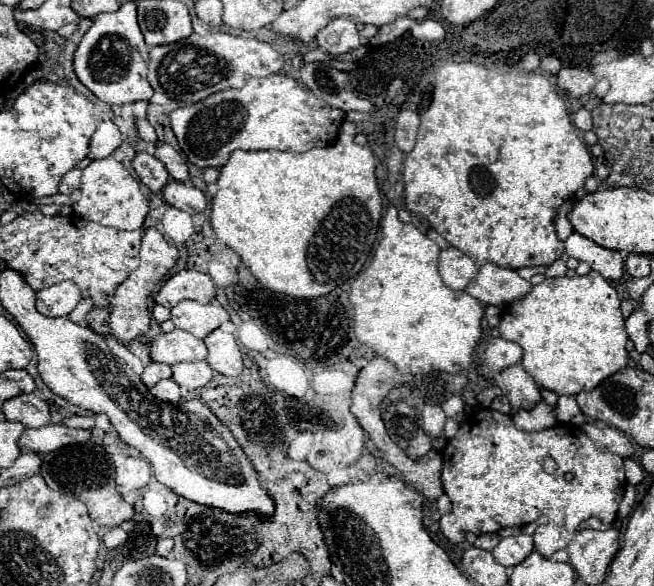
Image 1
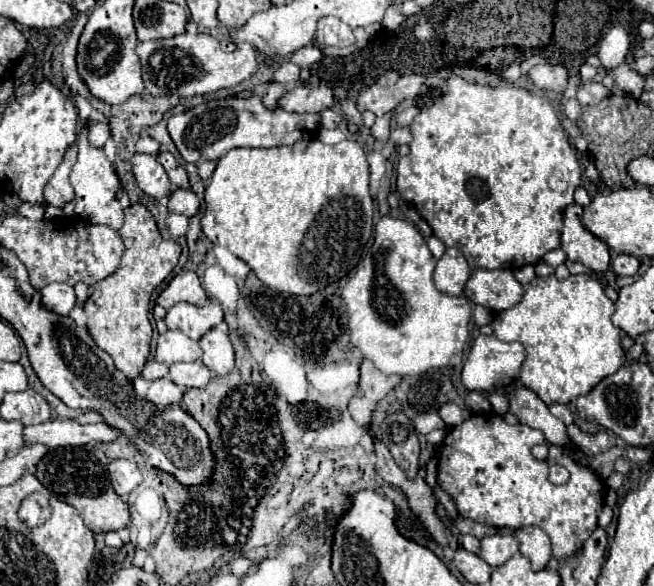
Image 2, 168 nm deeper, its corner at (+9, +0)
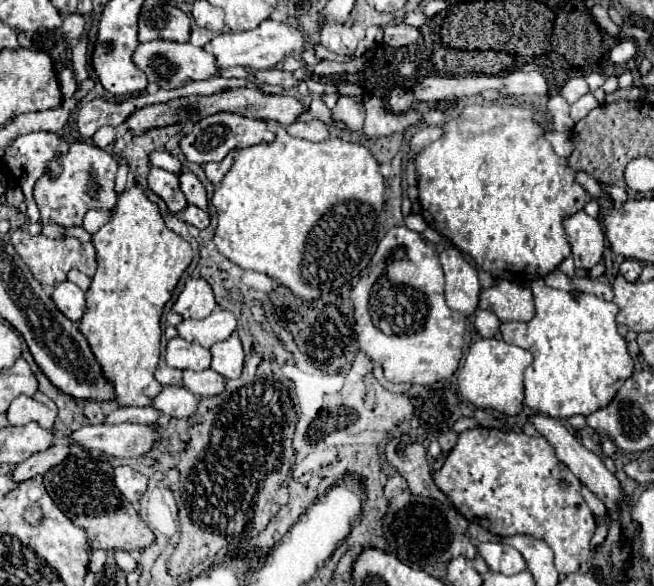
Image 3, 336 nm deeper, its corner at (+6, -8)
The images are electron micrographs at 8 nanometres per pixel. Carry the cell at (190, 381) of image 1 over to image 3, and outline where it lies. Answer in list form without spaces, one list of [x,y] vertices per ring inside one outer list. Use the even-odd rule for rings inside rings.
[[[213,369],[205,371],[183,371],[183,387],[193,395],[219,395],[225,387],[225,377],[217,375]]]

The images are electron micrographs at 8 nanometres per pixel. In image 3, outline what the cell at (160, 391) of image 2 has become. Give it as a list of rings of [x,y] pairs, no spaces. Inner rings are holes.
[[[181,385],[163,387],[163,391],[153,399],[151,407],[163,411],[169,417],[189,417],[197,409],[197,397]]]

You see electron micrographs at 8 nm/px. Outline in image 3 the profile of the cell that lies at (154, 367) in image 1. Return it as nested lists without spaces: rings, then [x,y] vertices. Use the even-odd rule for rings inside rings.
[[[159,365],[155,371],[155,379],[161,385],[181,385],[181,371],[179,369],[171,369],[167,365]]]

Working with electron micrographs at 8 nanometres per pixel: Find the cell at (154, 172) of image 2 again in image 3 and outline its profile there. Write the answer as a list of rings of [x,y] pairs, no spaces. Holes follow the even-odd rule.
[[[151,167],[147,183],[149,183],[149,189],[167,203],[171,213],[181,213],[185,209],[187,199],[179,189],[179,179],[175,173],[169,173],[159,167]]]

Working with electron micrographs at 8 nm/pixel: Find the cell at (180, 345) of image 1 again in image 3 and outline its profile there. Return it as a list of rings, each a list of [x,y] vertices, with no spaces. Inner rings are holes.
[[[181,337],[169,339],[167,349],[165,349],[165,363],[175,369],[193,369],[193,371],[203,371],[211,365],[211,353],[209,349],[187,343]]]

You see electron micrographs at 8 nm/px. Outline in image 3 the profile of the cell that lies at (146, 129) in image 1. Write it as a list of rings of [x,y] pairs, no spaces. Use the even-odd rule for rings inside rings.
[[[157,149],[149,155],[149,161],[151,165],[155,167],[161,167],[165,171],[171,171],[171,173],[181,173],[181,163],[179,159],[175,159],[173,155],[169,155],[165,149]]]

